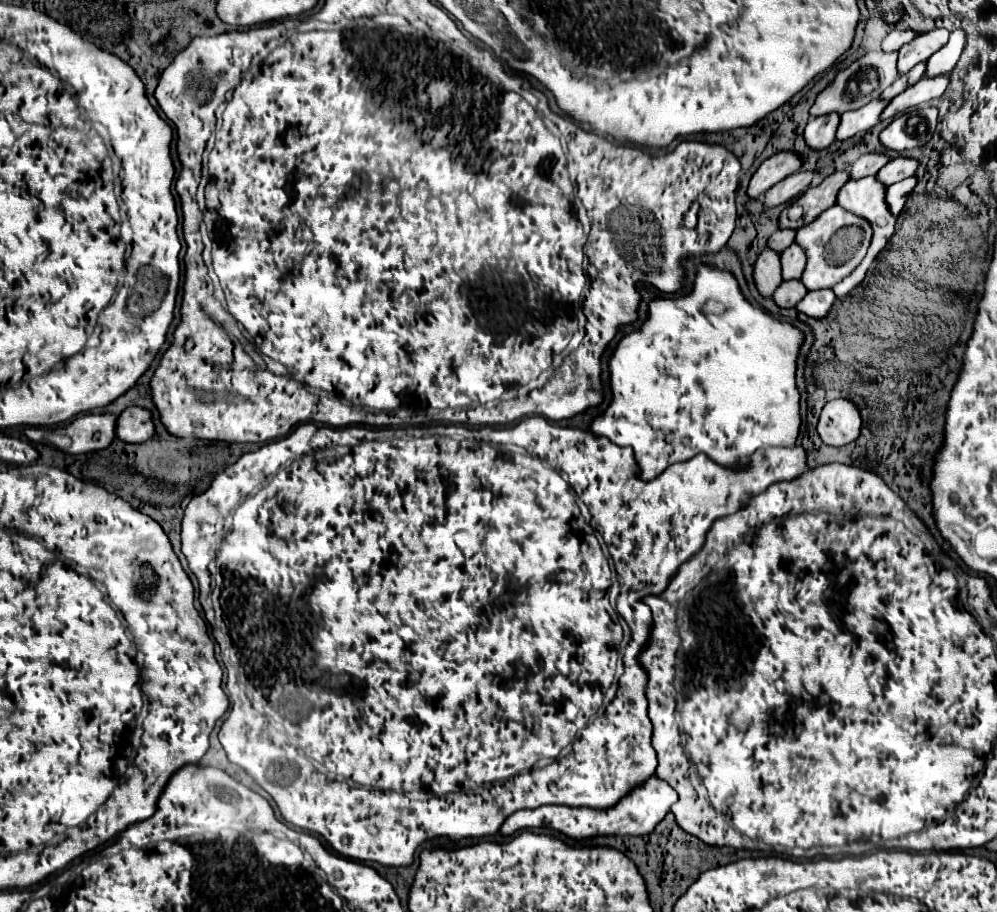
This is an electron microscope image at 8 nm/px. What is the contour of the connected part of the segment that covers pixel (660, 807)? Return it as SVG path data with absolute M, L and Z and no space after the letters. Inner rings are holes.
M652 776L642 784L642 788L636 788L630 796L624 796L614 808L606 810L594 810L594 808L534 808L534 810L522 810L514 812L506 824L502 824L500 834L502 836L512 836L518 830L528 830L528 828L540 828L548 826L552 830L560 830L572 840L586 840L594 836L644 836L650 834L660 820L670 812L670 806L676 802L676 792L670 784L664 780L658 780Z

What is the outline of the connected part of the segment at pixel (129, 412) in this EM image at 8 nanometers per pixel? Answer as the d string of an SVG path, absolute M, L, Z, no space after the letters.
M132 406L118 416L116 438L122 442L144 442L150 436L154 436L154 424L148 410Z

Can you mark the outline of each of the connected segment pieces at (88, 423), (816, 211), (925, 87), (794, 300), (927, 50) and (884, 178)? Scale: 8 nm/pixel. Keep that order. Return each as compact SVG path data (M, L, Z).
M90 412L62 426L60 432L72 438L72 446L68 448L68 452L84 454L110 446L110 442L114 440L114 420L116 416L112 414Z
M834 172L830 174L822 184L818 186L810 186L798 200L796 204L800 204L804 208L804 218L798 220L798 222L792 222L788 220L786 212L782 212L780 216L780 228L792 228L792 230L798 230L800 226L806 226L810 224L812 220L816 220L824 210L828 210L830 206L834 206L834 200L836 200L836 194L838 194L838 188L842 188L842 184L848 182L848 172Z
M950 74L946 76L938 76L934 80L926 80L922 78L918 84L910 86L908 90L904 90L902 94L898 94L894 100L890 100L890 104L882 110L880 114L880 120L888 120L892 116L898 116L898 114L904 114L906 110L910 110L912 106L920 106L924 102L930 102L934 98L940 98L948 86L948 80Z
M790 280L790 284L782 282L782 284L776 288L772 300L774 300L776 306L780 306L780 308L794 308L804 296L806 296L806 288L802 288L802 282L800 282L800 280Z
M932 30L916 36L910 44L902 46L898 54L898 74L906 74L916 64L926 62L934 52L938 52L948 42L948 36L948 30Z
M898 156L898 158L890 160L884 168L880 168L880 172L876 174L876 178L878 178L880 184L890 186L890 184L900 182L900 180L904 180L908 176L914 176L916 170L918 170L918 160Z

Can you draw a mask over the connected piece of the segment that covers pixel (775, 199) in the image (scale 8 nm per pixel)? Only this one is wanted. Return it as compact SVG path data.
M796 172L788 178L784 178L782 182L778 182L776 186L772 186L766 194L764 194L764 208L774 208L786 202L792 202L794 198L798 198L814 180L814 172Z

